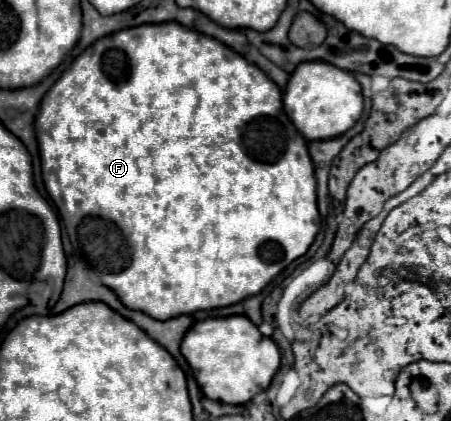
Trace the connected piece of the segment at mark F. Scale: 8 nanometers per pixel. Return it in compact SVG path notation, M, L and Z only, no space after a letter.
M178 23L140 25L132 27L130 31L106 35L90 45L52 85L36 117L36 135L42 155L42 177L72 243L78 245L90 269L96 273L102 285L110 287L118 295L124 307L142 311L160 321L202 309L228 307L246 297L258 295L278 273L282 273L294 259L302 257L308 251L320 229L316 177L306 139L292 127L288 117L282 117L284 113L280 95L280 87L270 81L270 77L262 69L250 65L242 55L216 41L214 37L182 27Z

